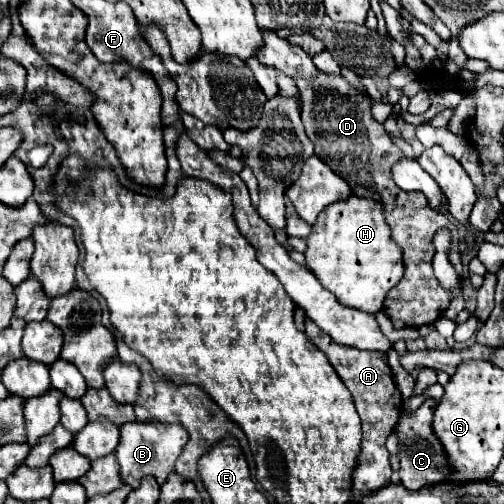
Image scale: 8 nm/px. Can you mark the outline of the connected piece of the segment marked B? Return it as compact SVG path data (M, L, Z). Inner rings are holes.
M128 422L120 426L120 444L116 458L120 462L120 478L124 484L138 488L144 476L154 476L158 484L164 484L168 474L174 472L174 462L188 442L188 432L180 424L156 424L156 422Z

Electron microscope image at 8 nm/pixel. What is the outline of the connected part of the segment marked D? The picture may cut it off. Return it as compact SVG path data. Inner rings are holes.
M296 80L302 96L302 122L306 124L306 134L316 136L318 156L342 176L356 196L374 198L384 204L384 216L392 230L392 240L402 248L404 276L388 292L384 302L384 314L390 320L402 320L406 326L420 328L432 324L442 316L452 300L452 294L440 286L432 272L434 244L432 238L438 230L446 228L458 234L458 226L452 218L428 208L428 198L422 192L404 192L396 188L390 168L402 158L402 152L388 138L382 124L378 124L370 114L370 102L364 94L354 90L348 82L324 82L324 86L314 86L312 82Z

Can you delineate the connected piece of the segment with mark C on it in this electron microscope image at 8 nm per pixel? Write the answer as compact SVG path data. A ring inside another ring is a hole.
M428 398L416 412L402 414L402 420L396 426L396 432L400 434L400 478L402 486L408 490L420 490L432 484L440 484L444 478L450 476L450 468L446 466L446 456L442 450L440 440L432 432L432 412L434 412L436 400Z

